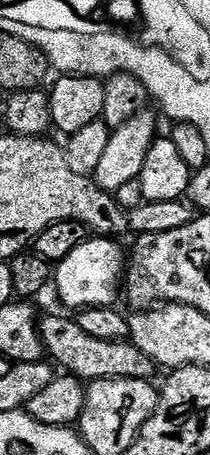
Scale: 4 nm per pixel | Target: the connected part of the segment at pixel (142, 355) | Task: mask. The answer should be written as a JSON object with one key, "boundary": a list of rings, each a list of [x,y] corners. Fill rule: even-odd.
{"boundary":[[[48,314],[45,318],[43,315],[38,322],[40,340],[44,345],[45,355],[57,367],[60,365],[61,371],[88,384],[111,378],[143,378],[148,380],[153,377],[152,373],[157,373],[156,363],[152,362],[150,356],[146,356],[146,352],[142,352],[142,348],[135,346],[131,340],[123,342],[98,340],[98,336],[90,336],[88,333],[82,332],[75,317],[68,317],[63,318],[60,314]]]}

